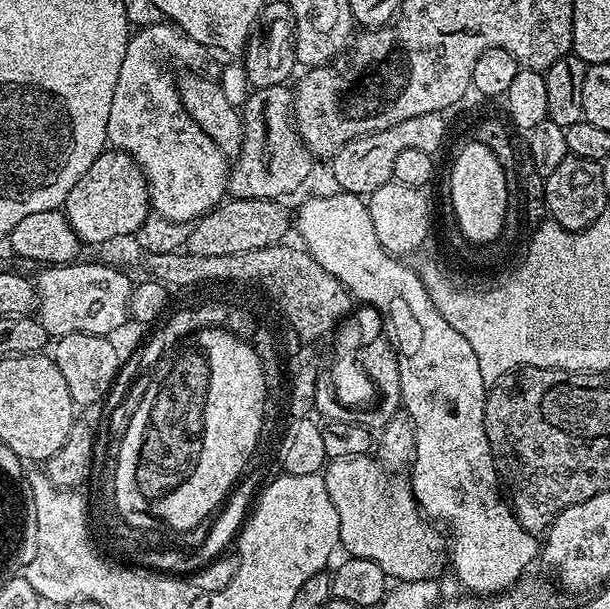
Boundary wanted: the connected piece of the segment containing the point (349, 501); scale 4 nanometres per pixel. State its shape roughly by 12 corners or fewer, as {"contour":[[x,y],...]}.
{"contour":[[373,455],[330,460],[341,547],[433,580],[448,540]]}

